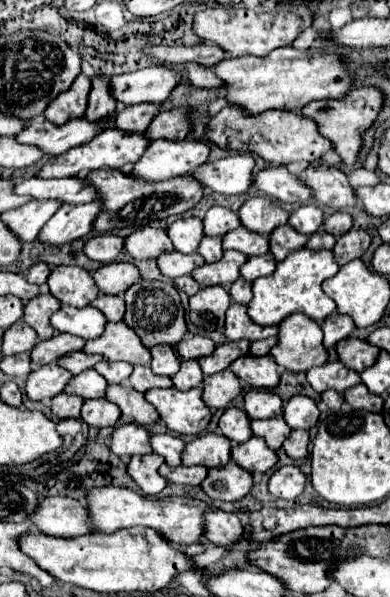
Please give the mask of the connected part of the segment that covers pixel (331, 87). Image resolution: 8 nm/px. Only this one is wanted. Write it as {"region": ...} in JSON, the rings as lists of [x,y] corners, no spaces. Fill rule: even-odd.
{"region":[[[276,48],[266,56],[244,56],[244,58],[224,58],[212,68],[226,90],[228,104],[240,106],[246,114],[260,114],[270,108],[296,110],[312,100],[338,98],[350,90],[348,72],[340,58],[318,56],[310,50],[300,52],[294,48]]]}

